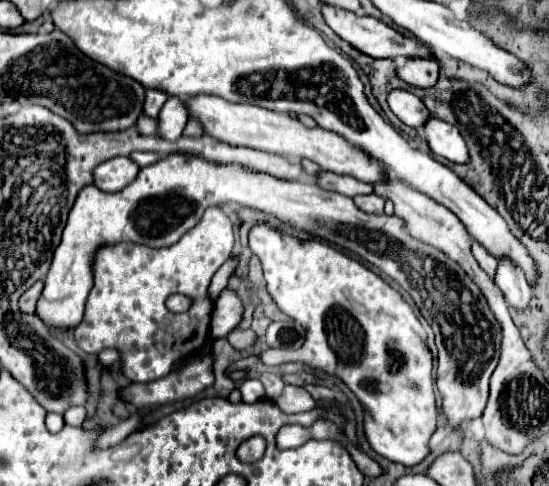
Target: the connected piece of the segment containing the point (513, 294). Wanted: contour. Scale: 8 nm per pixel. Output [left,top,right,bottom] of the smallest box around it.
[495,259,531,311]

